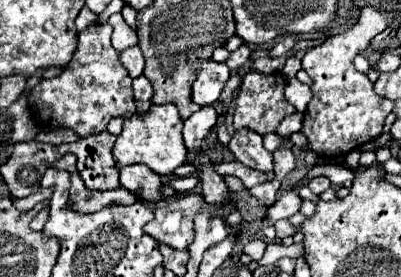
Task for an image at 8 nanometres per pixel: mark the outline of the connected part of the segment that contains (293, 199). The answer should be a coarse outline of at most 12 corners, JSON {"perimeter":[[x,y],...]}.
{"perimeter":[[294,191],[280,195],[266,217],[270,221],[288,219],[300,209],[300,195]]}

